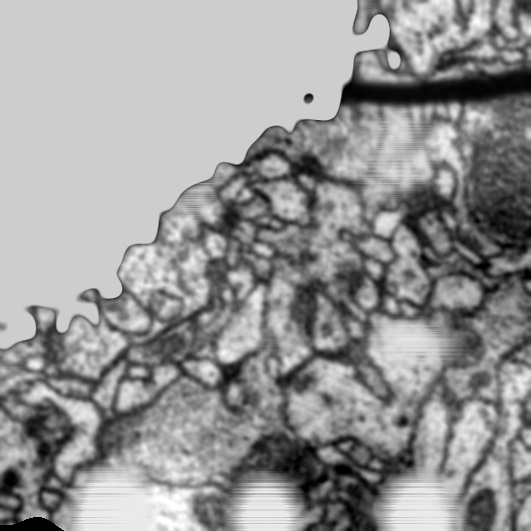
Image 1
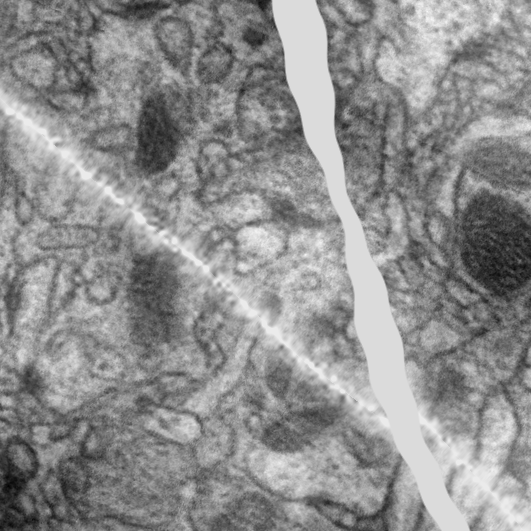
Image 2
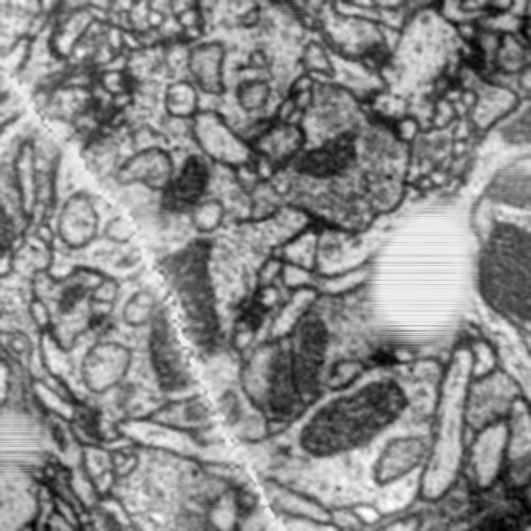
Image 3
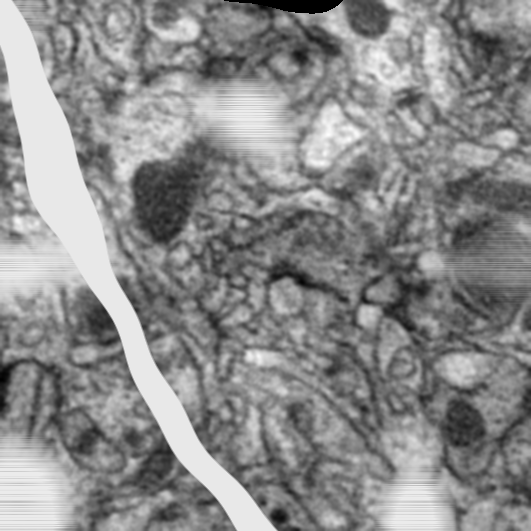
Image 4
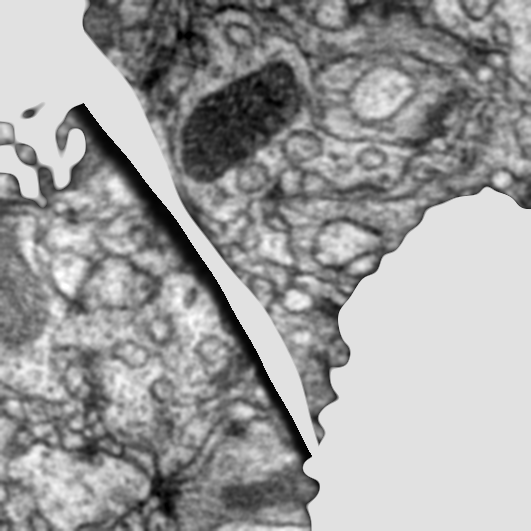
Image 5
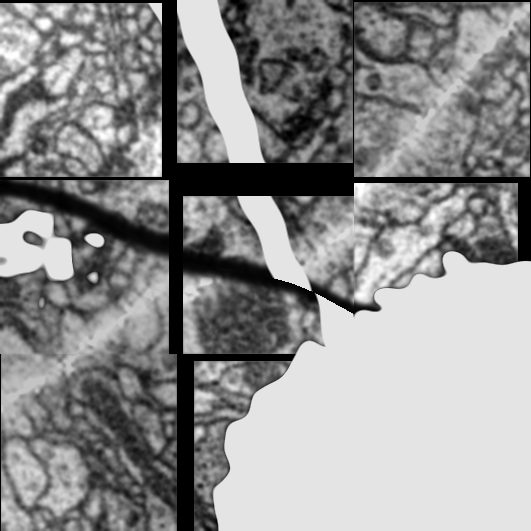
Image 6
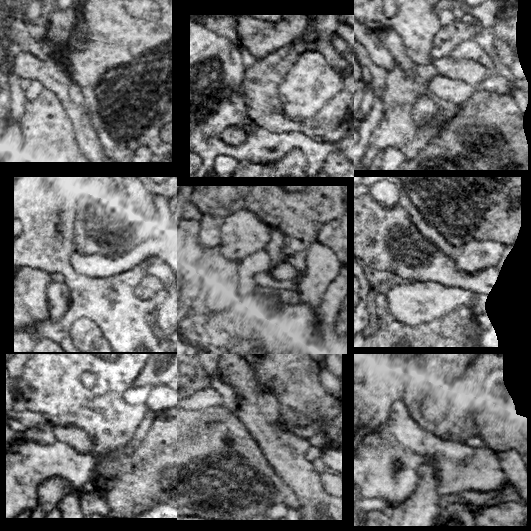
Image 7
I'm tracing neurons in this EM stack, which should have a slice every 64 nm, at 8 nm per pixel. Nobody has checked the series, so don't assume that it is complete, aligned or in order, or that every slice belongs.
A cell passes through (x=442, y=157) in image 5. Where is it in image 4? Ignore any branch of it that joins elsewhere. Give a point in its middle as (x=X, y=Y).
(x=301, y=251)

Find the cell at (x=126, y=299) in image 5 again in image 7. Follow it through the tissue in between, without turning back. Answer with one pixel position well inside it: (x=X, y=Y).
(x=26, y=301)

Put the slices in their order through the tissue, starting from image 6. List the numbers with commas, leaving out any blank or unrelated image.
6, 3, 2, 1, 4, 7, 5

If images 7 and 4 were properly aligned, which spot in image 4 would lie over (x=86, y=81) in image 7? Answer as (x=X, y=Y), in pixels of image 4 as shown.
(x=126, y=178)

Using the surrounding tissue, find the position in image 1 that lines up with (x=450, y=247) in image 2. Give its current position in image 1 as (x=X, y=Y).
(x=458, y=201)

